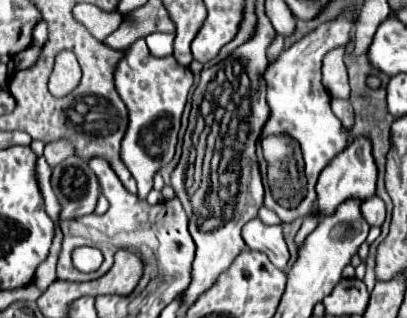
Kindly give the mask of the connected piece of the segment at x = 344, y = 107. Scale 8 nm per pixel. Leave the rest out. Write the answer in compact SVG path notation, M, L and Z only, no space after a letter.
M331 100L331 108L335 116L341 120L345 132L349 134L349 124L353 124L353 106L349 104L349 100Z

